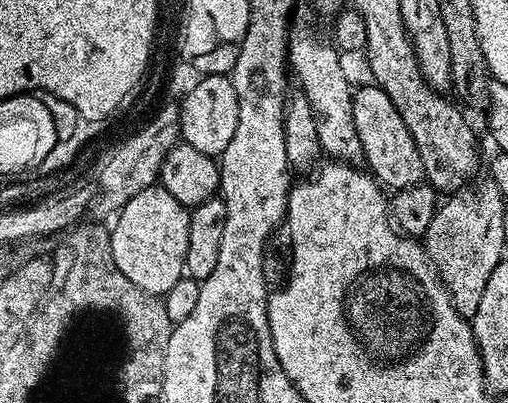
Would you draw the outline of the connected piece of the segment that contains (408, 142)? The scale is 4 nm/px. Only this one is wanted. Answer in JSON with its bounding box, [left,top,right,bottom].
[352,82,423,190]

